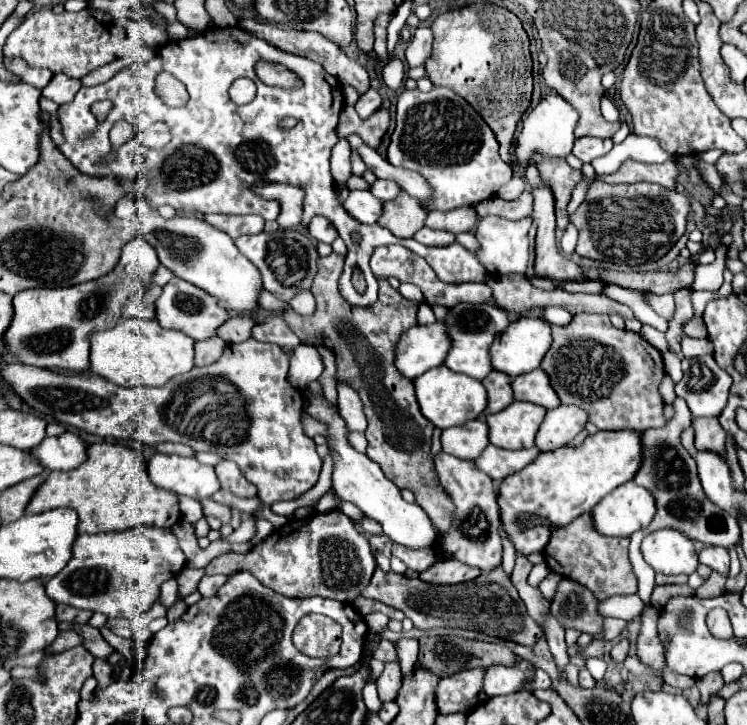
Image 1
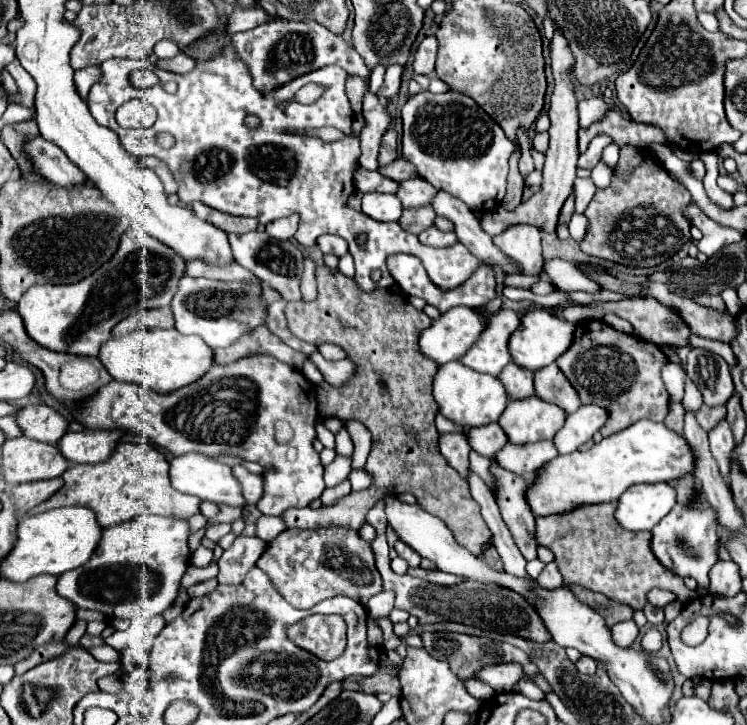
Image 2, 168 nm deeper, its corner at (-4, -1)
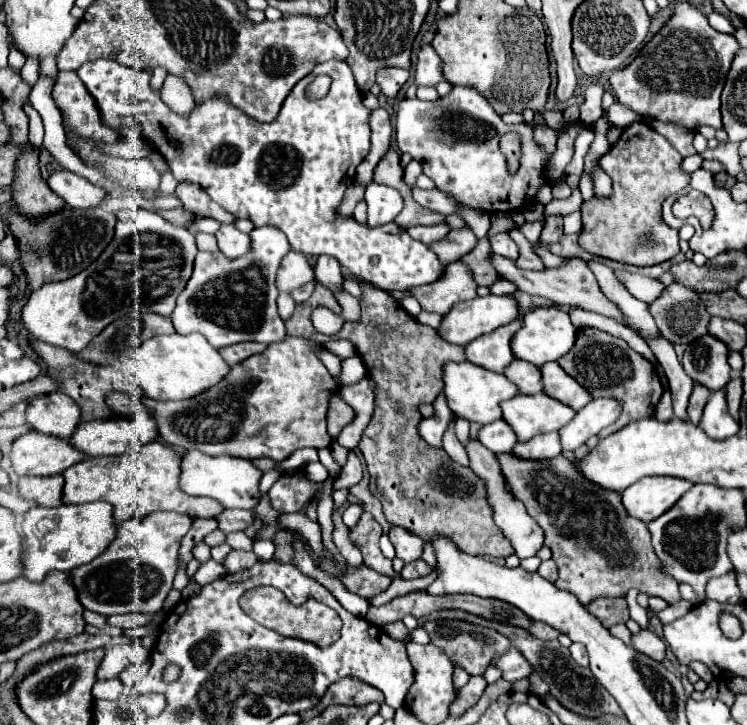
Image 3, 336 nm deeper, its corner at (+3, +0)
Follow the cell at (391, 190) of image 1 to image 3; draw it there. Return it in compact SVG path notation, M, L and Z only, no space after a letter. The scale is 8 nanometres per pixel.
M413 187L413 199L427 207L427 209L433 209L437 213L443 213L443 215L453 215L457 213L457 207L461 205L457 199L453 199L451 195L439 191L439 189L431 189L431 191L423 191L419 187Z

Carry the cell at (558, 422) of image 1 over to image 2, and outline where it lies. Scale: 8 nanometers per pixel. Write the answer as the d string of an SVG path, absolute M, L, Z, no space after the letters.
M580 406L574 414L566 416L566 422L562 430L554 436L554 446L558 448L558 454L570 454L578 450L582 444L586 444L594 432L602 428L606 422L606 410L598 406Z

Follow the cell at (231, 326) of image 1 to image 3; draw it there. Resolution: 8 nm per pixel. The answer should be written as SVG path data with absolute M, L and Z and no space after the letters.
M289 251L279 267L277 273L277 287L279 291L293 291L309 281L313 281L313 269L309 269L309 263L305 259L305 255Z

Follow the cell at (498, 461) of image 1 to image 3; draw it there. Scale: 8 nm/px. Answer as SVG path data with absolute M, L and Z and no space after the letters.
M551 431L539 437L533 437L527 443L517 443L513 453L523 459L551 459L555 455L561 455L561 441L559 433Z

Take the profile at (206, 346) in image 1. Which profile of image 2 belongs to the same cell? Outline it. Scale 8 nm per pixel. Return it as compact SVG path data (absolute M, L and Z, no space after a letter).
M256 326L254 330L248 330L246 334L242 334L242 338L238 338L238 342L234 342L234 344L230 344L226 348L214 350L214 364L230 364L230 362L234 362L238 358L256 354L256 352L272 354L278 360L294 366L296 370L302 370L304 368L304 360L308 358L306 354L288 348L266 326Z

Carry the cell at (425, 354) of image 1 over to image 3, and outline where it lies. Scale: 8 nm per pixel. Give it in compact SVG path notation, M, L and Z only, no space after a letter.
M487 295L487 297L475 297L471 301L463 301L459 305L455 305L445 317L443 317L443 323L439 327L439 335L453 343L453 345L467 345L471 343L475 337L479 335L485 335L485 333L491 333L495 331L497 327L501 325L507 325L511 321L515 321L519 317L519 305L517 301L511 297L511 295Z

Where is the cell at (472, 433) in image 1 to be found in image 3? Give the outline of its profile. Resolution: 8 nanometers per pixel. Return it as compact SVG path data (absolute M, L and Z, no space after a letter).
M493 421L479 431L479 441L491 449L493 453L507 453L515 447L517 437L515 431L507 425L507 421Z

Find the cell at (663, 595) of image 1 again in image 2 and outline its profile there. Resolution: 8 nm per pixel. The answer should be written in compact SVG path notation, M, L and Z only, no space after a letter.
M654 588L654 590L648 592L648 600L650 600L654 606L660 606L660 608L662 608L662 606L674 602L676 596L674 596L672 592L666 592L666 590L658 590L658 588Z

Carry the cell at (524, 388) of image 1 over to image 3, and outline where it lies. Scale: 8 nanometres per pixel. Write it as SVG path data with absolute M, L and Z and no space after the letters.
M545 363L541 367L541 373L543 373L543 391L547 395L551 395L553 399L557 399L557 401L561 401L561 403L565 403L577 411L593 399L587 393L587 389L583 389L557 363Z

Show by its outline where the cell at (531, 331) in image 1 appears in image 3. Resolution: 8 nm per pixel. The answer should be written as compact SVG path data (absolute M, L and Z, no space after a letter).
M537 307L523 317L523 327L511 339L511 347L513 347L513 353L517 359L527 361L527 357L531 357L531 359L537 359L531 363L541 367L543 363L557 361L559 357L569 353L571 347L575 345L575 333L577 333L577 329L573 327L567 311L557 309L557 307Z

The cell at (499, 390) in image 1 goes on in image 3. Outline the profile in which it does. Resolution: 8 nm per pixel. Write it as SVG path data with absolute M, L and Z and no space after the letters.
M515 359L507 369L505 375L519 387L519 393L523 395L535 395L539 391L543 391L543 383L541 383L541 373L537 369L537 365L531 365L527 361Z

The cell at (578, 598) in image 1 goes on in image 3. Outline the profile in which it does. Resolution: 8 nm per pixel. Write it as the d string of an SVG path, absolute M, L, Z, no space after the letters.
M611 597L611 599L595 599L589 603L589 613L595 615L607 629L617 623L627 623L629 609L625 597Z

